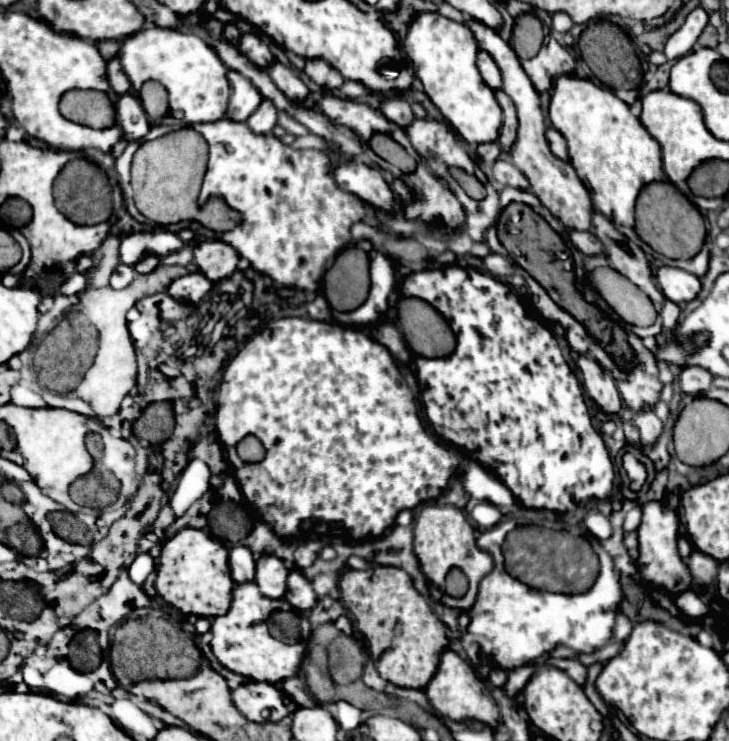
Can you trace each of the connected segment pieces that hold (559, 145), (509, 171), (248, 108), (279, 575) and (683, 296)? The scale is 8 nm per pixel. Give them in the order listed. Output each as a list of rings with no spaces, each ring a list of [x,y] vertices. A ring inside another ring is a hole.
[[[547,129],[547,141],[549,141],[549,145],[551,145],[551,151],[553,151],[553,155],[555,157],[559,157],[559,159],[563,159],[563,161],[567,161],[569,157],[567,157],[567,145],[565,145],[565,139],[563,139],[563,135],[557,131],[557,129]]]
[[[503,157],[497,159],[495,165],[493,165],[493,179],[499,181],[501,185],[529,189],[529,183],[527,183],[525,175],[509,159],[503,159]]]
[[[229,71],[227,79],[231,83],[231,99],[227,107],[227,119],[233,121],[247,121],[249,115],[261,105],[263,97],[259,95],[257,87],[239,71]]]
[[[261,555],[257,561],[255,583],[263,591],[263,595],[271,599],[281,599],[287,591],[287,575],[289,569],[275,555]]]
[[[659,267],[655,273],[655,281],[661,287],[663,295],[675,303],[693,301],[701,291],[699,277],[679,267]]]

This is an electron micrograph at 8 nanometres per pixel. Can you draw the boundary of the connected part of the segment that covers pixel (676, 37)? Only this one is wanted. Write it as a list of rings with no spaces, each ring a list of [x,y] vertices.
[[[703,7],[693,9],[689,13],[687,21],[683,23],[683,27],[677,33],[673,33],[669,37],[669,41],[665,43],[665,51],[663,51],[665,57],[667,59],[681,59],[683,55],[687,55],[693,49],[693,45],[695,45],[697,37],[701,35],[701,31],[705,29],[707,19],[709,19],[709,15],[705,13]]]

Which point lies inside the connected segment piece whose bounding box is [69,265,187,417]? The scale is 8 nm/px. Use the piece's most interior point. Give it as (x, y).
(112, 376)

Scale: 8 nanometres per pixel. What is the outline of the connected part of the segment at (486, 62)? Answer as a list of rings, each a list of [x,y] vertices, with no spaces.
[[[479,51],[477,55],[477,67],[481,71],[483,81],[491,87],[491,89],[501,89],[501,71],[495,65],[495,61],[491,59],[491,55],[487,51]]]

